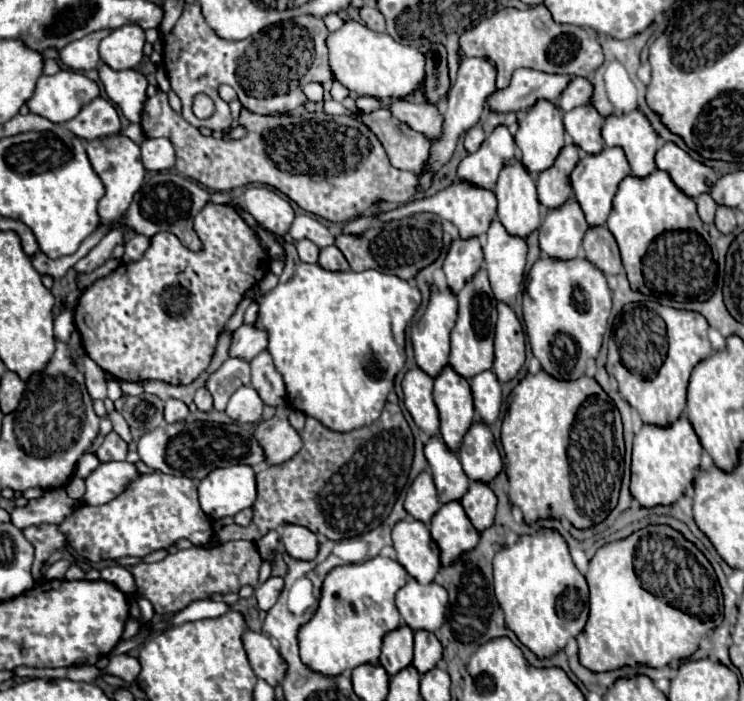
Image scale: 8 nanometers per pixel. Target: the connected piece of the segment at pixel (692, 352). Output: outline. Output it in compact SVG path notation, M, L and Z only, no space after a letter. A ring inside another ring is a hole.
M662 305L658 309L658 313L666 321L666 327L668 327L668 357L666 357L664 365L660 367L660 371L656 373L656 377L652 381L634 377L620 363L614 341L608 343L608 371L616 377L620 395L630 403L630 407L634 407L638 411L642 423L670 427L674 421L678 421L678 417L682 417L682 413L686 409L686 389L688 389L692 369L700 361L704 361L706 357L712 355L712 347L708 341L708 323L704 321L704 317L700 313L678 311L672 307L662 307Z

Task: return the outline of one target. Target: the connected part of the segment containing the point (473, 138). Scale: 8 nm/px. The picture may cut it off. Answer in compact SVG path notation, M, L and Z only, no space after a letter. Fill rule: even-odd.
M472 127L472 129L468 129L468 133L466 133L464 147L468 149L468 153L474 153L474 151L478 151L478 147L482 145L484 139L486 139L486 135L484 135L482 127Z

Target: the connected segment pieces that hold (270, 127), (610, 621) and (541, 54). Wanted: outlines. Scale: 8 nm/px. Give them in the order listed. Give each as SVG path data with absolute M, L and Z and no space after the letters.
M158 91L146 101L140 125L146 137L166 137L170 133L176 149L176 169L204 187L230 191L258 181L276 187L304 211L334 223L352 221L380 201L408 203L418 193L418 177L394 169L378 137L362 123L346 125L340 117L326 113L254 115L244 109L240 123L248 129L248 135L240 141L206 137L174 113L166 93Z
M666 525L640 529L628 539L598 549L590 561L586 581L590 587L590 615L584 631L578 635L578 657L582 667L594 673L634 665L660 669L670 661L690 659L700 639L724 623L722 589L712 565L692 543Z
M544 5L528 7L524 11L512 7L500 9L462 33L460 49L466 57L486 57L496 63L498 89L504 89L510 83L512 71L520 67L542 73L588 77L604 63L602 47L590 29L556 23Z

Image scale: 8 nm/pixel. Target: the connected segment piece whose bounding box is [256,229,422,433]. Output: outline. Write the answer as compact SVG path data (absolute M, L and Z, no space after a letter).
M264 229L274 241L286 249L286 267L280 275L278 285L266 295L258 297L260 313L256 327L268 331L268 351L276 363L276 369L282 373L288 393L288 403L316 417L332 431L352 431L364 425L372 425L386 403L388 393L394 387L396 373L404 367L404 329L418 311L422 303L422 293L416 285L396 277L384 275L380 271L326 271L320 265L310 265L300 261L294 243L288 243L284 237Z

